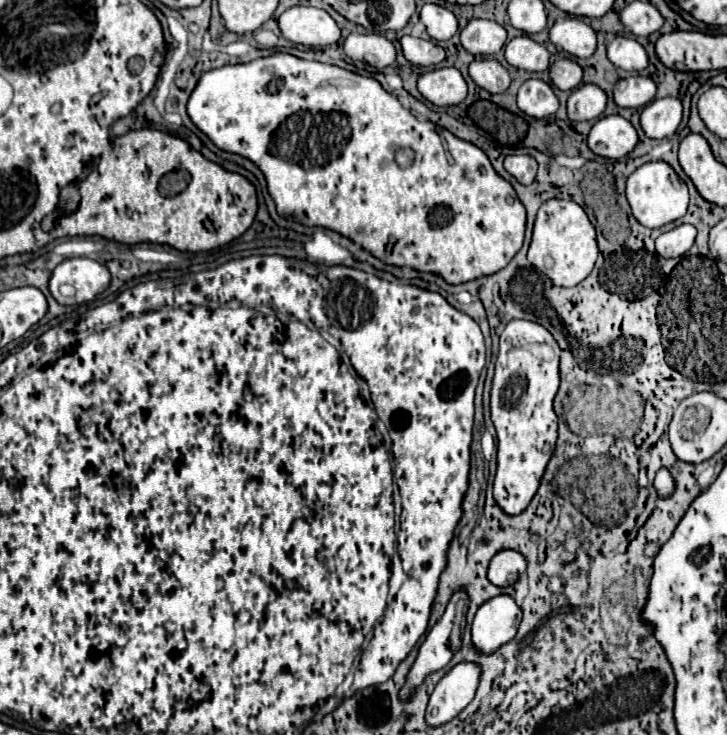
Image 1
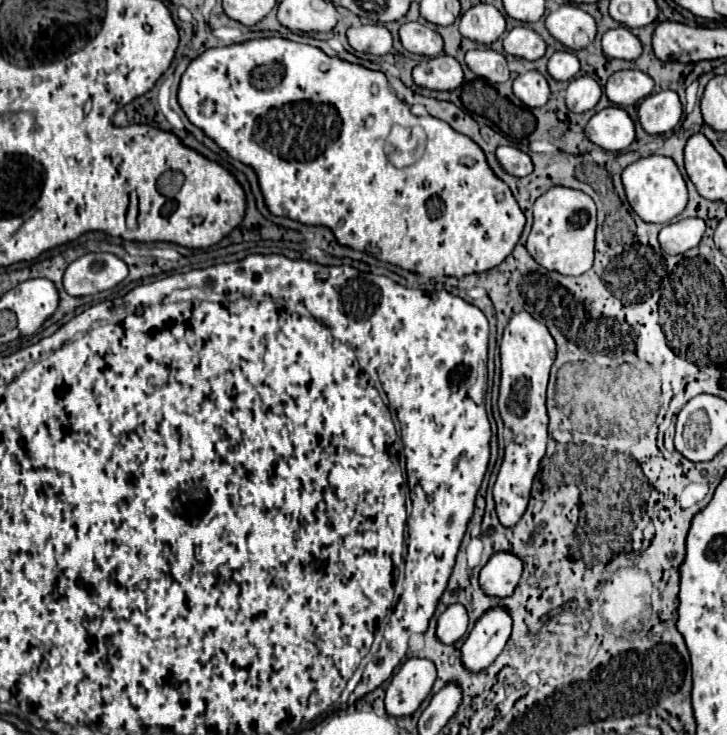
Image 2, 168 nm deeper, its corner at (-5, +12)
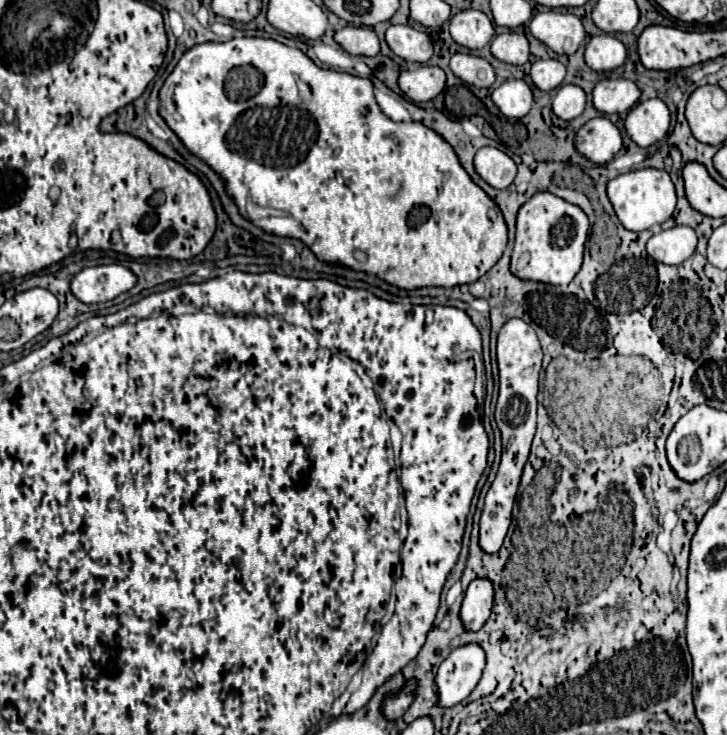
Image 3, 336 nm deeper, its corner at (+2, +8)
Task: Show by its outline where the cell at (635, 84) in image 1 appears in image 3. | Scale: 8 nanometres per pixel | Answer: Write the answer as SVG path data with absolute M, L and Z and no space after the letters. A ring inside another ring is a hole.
M605 78L593 88L593 106L603 114L627 112L641 96L641 90L625 78Z

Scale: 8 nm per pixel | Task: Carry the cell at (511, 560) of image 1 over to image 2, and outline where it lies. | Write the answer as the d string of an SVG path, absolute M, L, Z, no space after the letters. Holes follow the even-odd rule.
M494 552L480 572L480 586L490 596L510 596L520 580L522 560L512 552Z

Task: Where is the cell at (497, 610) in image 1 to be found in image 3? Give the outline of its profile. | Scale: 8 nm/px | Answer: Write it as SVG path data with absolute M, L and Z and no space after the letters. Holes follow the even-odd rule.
M477 644L453 650L439 666L435 676L437 704L451 708L465 700L477 686L485 668L485 652Z

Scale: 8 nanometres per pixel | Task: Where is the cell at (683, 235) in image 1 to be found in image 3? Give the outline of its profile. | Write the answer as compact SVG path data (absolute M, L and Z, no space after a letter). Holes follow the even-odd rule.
M675 226L653 234L647 242L647 254L655 262L679 266L685 262L697 246L697 234L689 226Z

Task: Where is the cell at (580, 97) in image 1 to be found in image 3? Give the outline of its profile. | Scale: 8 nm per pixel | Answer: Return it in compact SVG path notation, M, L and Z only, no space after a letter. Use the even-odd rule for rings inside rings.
M563 84L553 98L553 112L561 120L573 120L573 118L581 116L583 108L585 108L585 100L587 100L585 92L579 86Z

